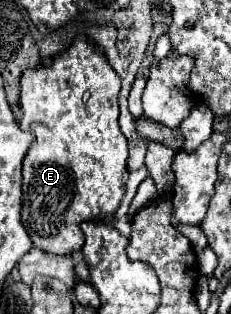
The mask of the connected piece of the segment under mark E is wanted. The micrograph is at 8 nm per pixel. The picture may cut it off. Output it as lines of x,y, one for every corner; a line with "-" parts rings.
85,36
75,38
73,44
65,52
61,52
53,58
51,66
27,68
21,74
21,100
19,100
19,104
23,110
23,118
19,120
19,124
23,130
35,132
35,142
31,144
31,148
23,160
23,212
21,212
21,218
23,218
25,230
31,234
31,240
35,242
35,248
41,248
41,250
45,250
49,254
57,254
57,256
71,256
73,252
81,250
81,228
79,228
79,224
83,220
93,220
93,218
103,220
103,218
115,214
115,210
119,208
121,198
123,198
123,186
127,182
127,140
125,140
125,136
117,124
119,90
121,90
119,76
115,74
115,70
107,62
107,58
103,58
103,54
95,48
95,44
91,44

